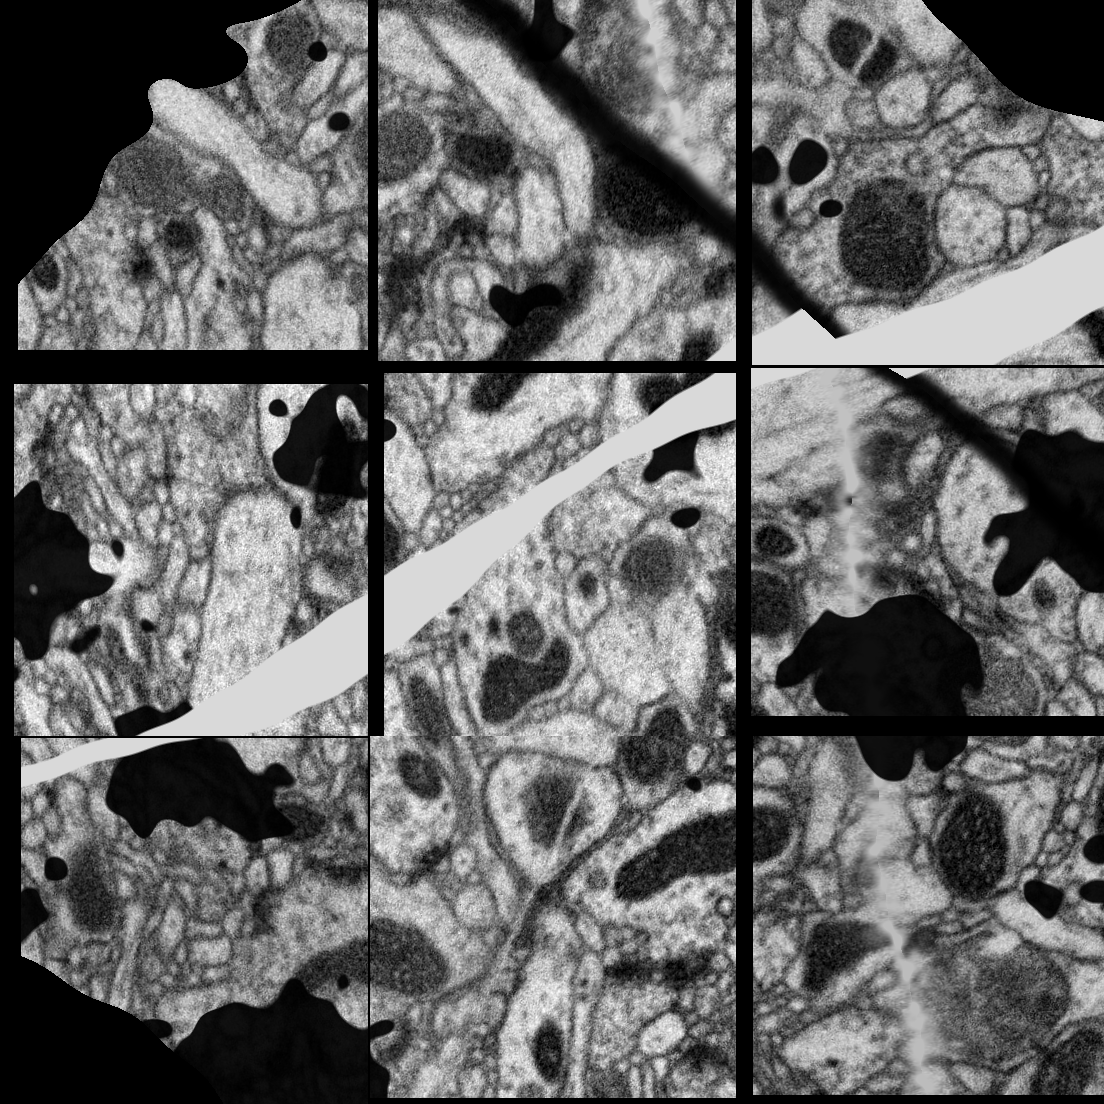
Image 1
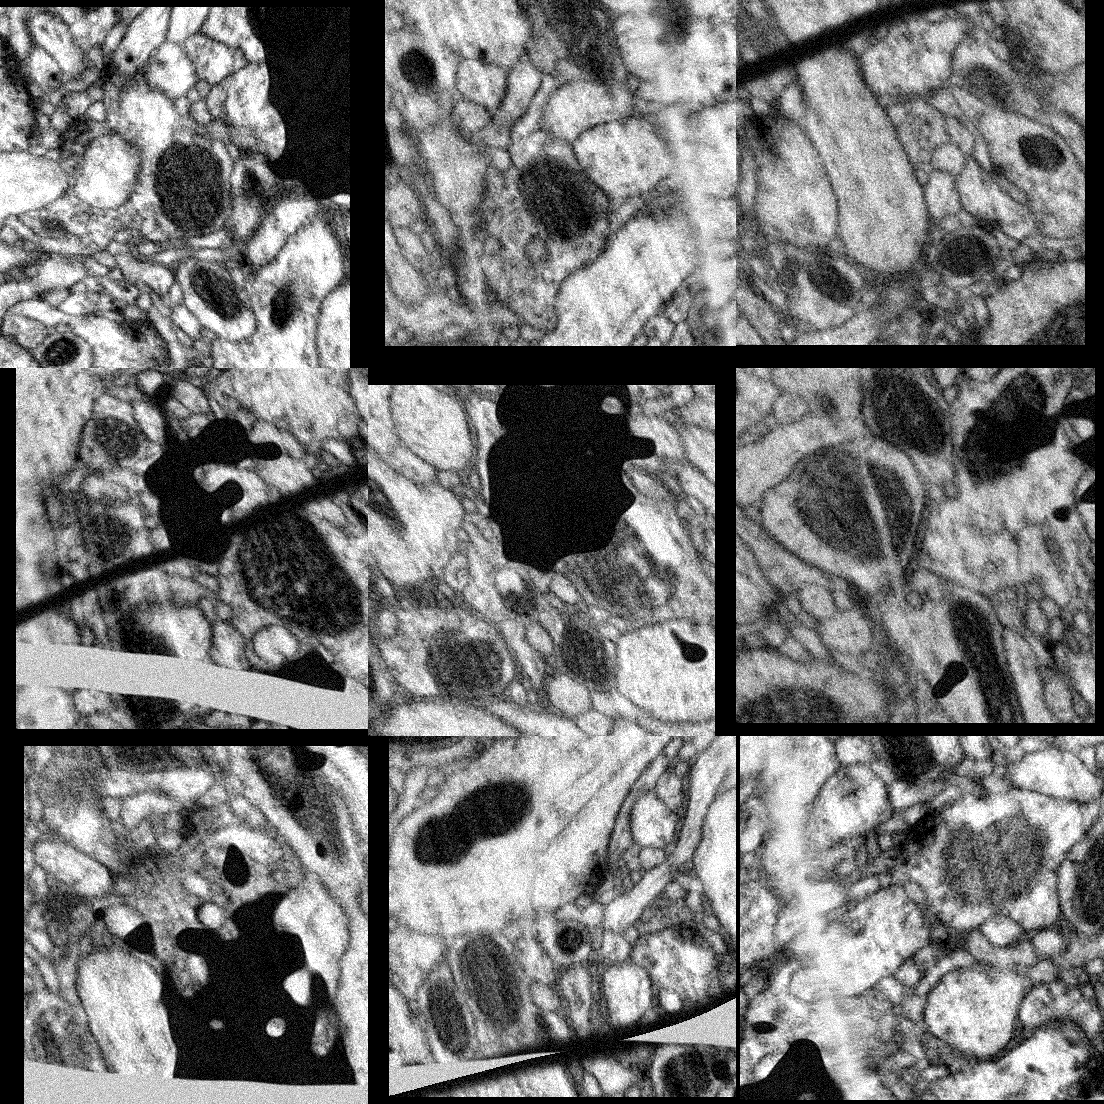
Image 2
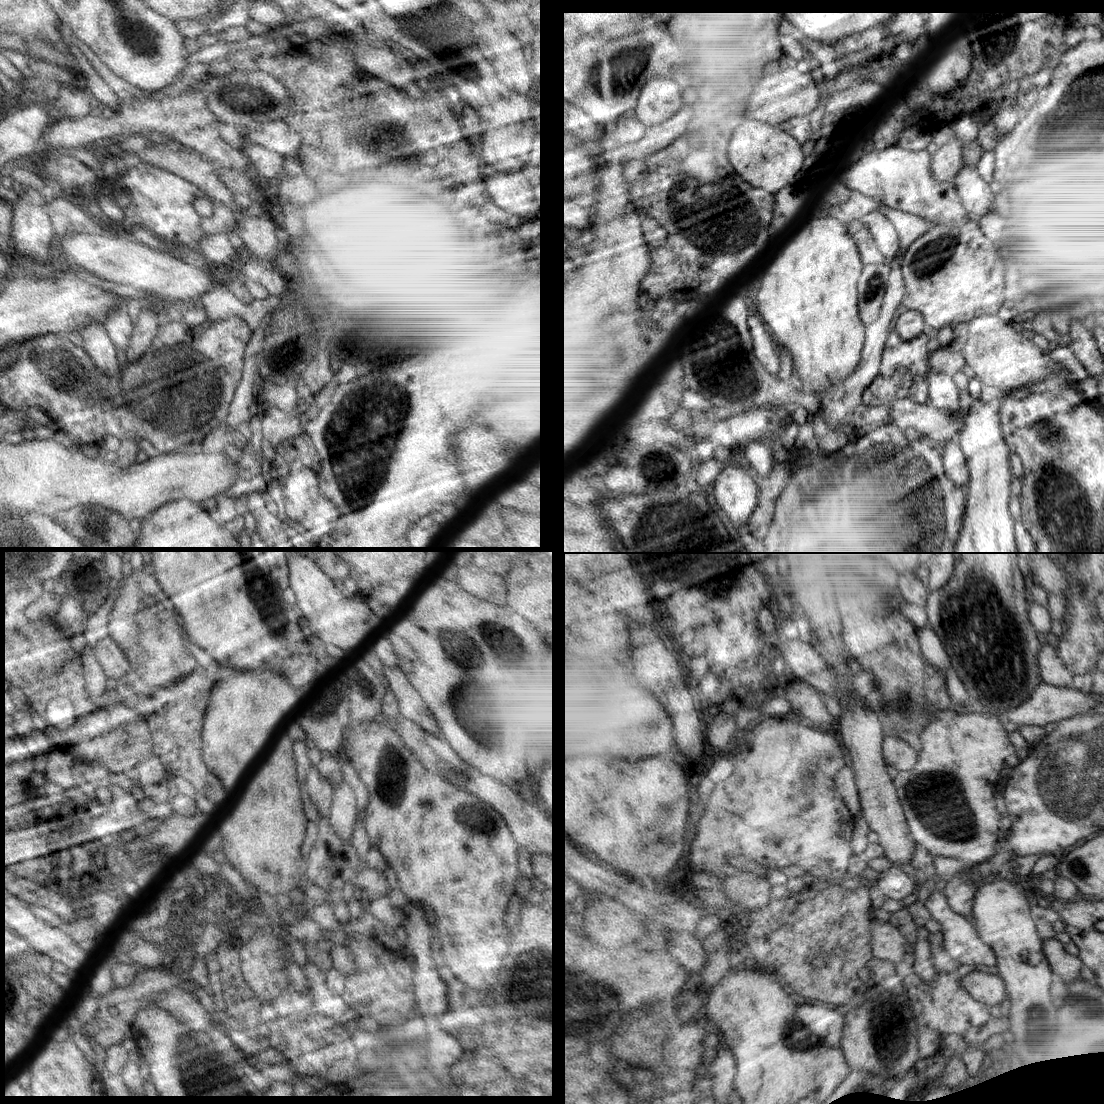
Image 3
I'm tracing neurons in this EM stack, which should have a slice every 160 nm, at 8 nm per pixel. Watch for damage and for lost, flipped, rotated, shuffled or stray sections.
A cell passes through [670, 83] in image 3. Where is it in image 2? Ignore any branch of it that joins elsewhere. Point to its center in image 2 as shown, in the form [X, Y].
[480, 81]

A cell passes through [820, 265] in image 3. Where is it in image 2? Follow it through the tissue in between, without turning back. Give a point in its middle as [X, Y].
[35, 396]

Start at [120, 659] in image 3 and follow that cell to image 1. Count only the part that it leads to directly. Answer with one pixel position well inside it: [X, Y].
[173, 338]

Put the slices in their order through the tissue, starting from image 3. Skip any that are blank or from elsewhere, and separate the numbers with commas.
3, 1, 2

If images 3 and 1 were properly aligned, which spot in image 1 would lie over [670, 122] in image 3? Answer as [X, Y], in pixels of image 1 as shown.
[906, 133]

